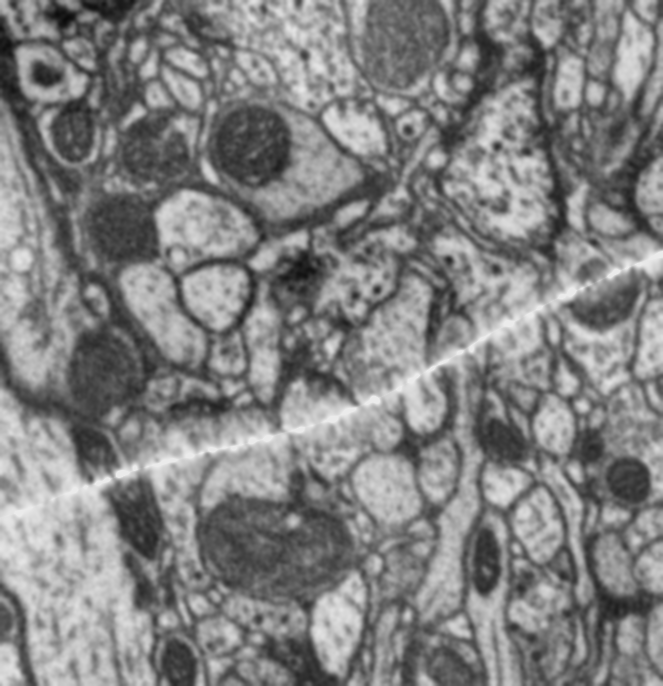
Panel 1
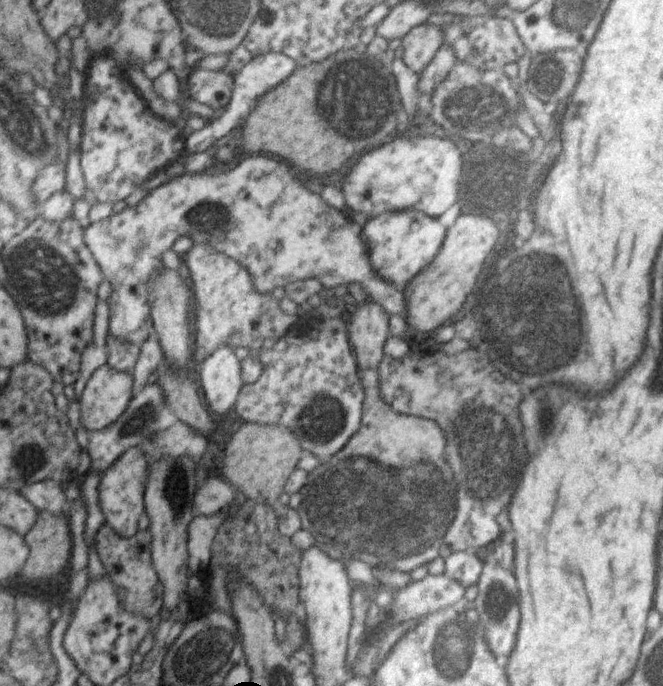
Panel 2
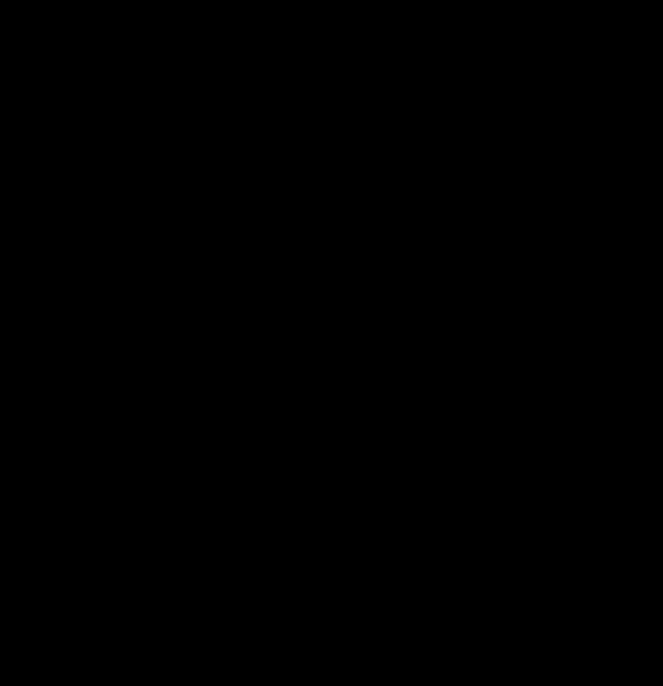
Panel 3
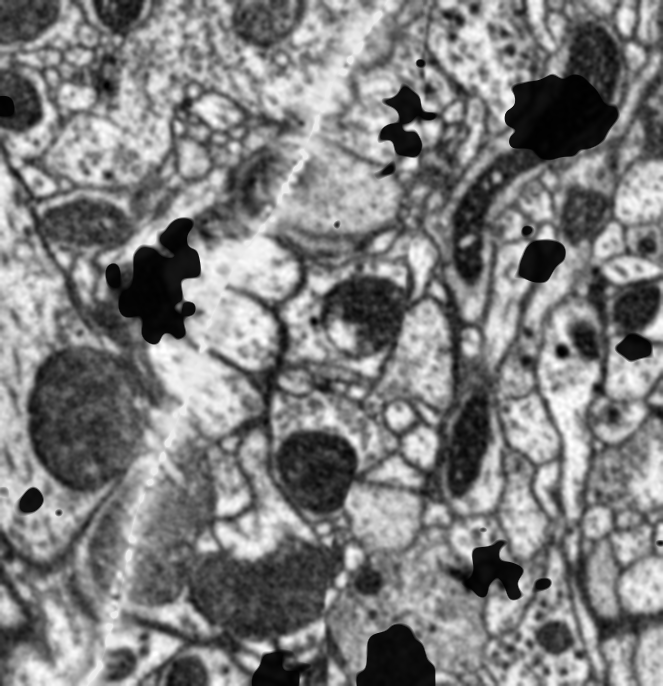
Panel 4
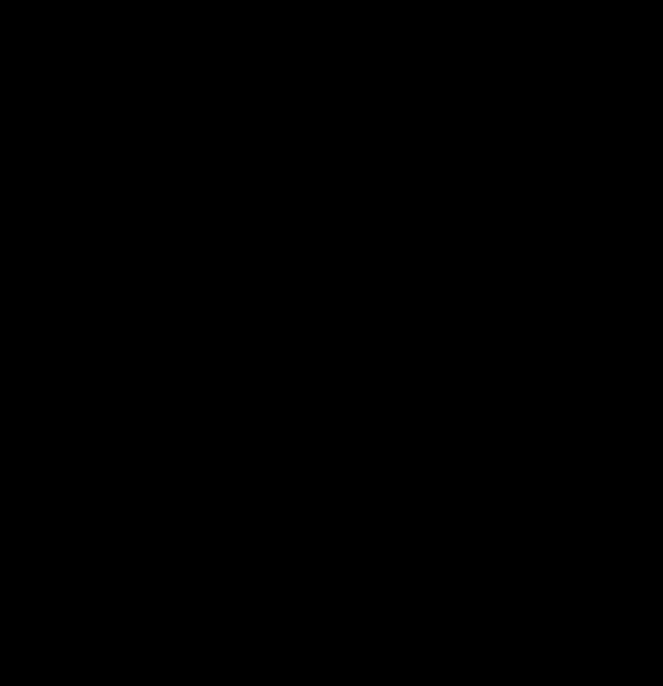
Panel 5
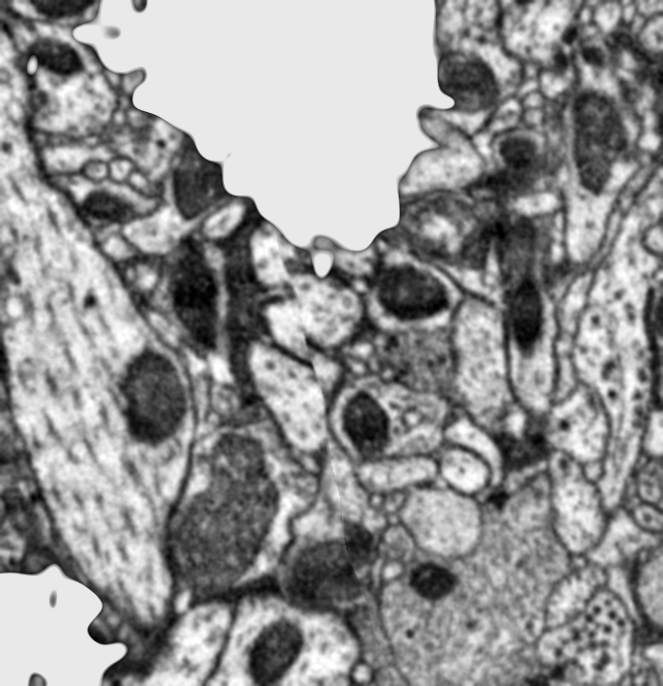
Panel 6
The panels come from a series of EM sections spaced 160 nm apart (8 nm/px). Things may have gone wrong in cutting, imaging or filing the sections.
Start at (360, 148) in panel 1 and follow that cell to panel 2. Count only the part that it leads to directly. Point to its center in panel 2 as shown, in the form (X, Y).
(263, 73)

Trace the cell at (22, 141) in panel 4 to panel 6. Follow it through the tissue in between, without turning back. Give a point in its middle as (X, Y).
(75, 99)

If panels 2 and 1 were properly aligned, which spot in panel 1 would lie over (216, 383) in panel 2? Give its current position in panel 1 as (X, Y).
(446, 418)

